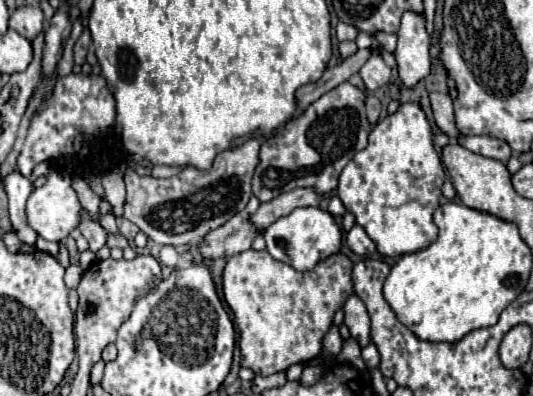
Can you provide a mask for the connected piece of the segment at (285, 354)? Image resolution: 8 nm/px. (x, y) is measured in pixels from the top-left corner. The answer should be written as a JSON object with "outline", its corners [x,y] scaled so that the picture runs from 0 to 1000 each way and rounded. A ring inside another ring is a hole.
{"outline":[[[467,629],[437,644],[418,684],[418,745],[452,831],[452,922],[467,927],[478,947],[512,947],[538,937],[550,917],[576,917],[591,907],[606,881],[606,851],[625,816],[629,785],[662,740],[659,674],[659,659],[644,639],[621,644],[621,654],[610,654],[572,689],[553,684],[538,664],[523,664],[501,634]]]}

